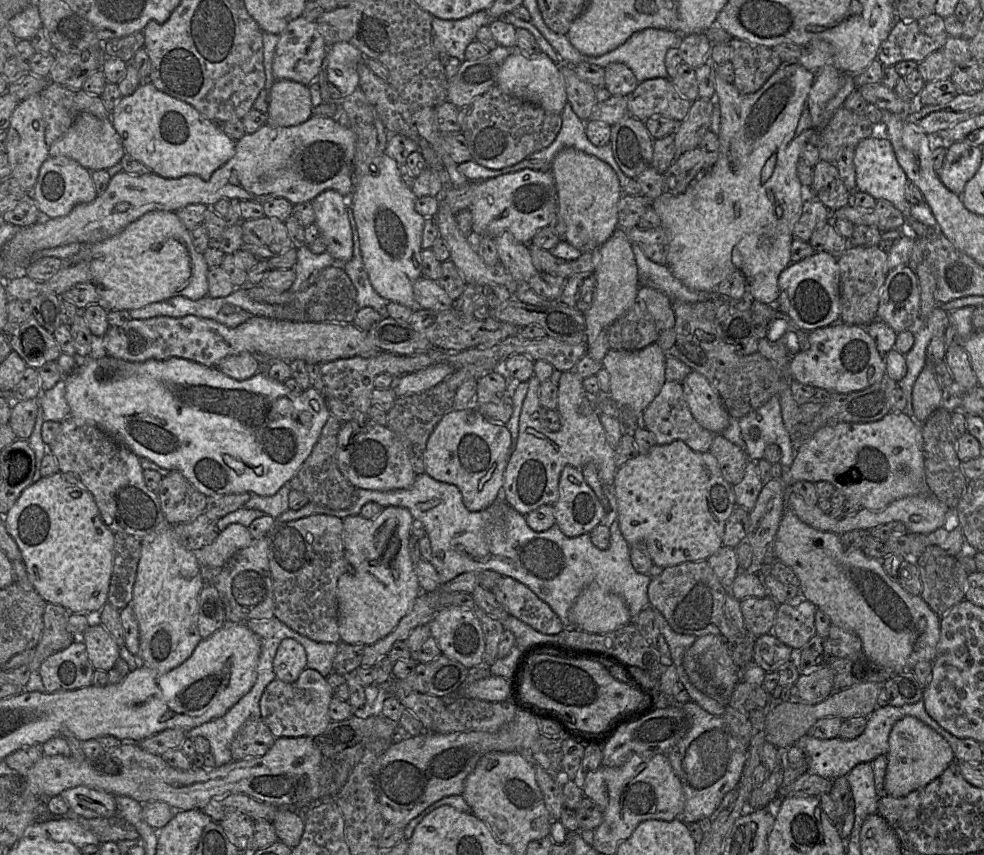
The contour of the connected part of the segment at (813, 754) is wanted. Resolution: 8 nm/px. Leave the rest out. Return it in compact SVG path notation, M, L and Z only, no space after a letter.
M923 700L915 704L903 705L900 707L892 705L877 707L867 717L868 721L864 732L855 739L845 740L839 737L832 739L818 739L805 735L795 743L795 746L799 747L805 754L806 762L808 764L807 773L817 774L826 779L834 780L838 777L847 776L848 773L860 763L873 762L877 757L887 755L889 751L890 732L895 723L906 716L915 717L931 727L948 742L955 754L960 739L950 734L929 716L925 710Z

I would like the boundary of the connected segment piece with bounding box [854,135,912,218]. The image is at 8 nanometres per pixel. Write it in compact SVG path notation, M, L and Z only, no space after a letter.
M870 136L855 146L854 165L856 182L859 191L866 192L876 199L887 199L898 208L903 215L911 216L912 204L905 197L908 178L899 165L893 146L888 138Z

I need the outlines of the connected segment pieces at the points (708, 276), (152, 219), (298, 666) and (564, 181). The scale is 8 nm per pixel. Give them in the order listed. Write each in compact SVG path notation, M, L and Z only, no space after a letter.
M813 41L803 46L802 55L796 59L783 61L779 68L754 93L741 94L733 83L729 83L715 73L715 103L718 103L721 110L720 131L718 134L720 149L718 160L707 171L702 173L683 193L673 195L664 191L659 197L651 201L651 205L661 219L661 225L667 231L669 237L669 248L666 265L670 271L685 286L717 293L717 286L733 272L740 272L746 281L748 295L760 302L776 305L779 296L778 277L780 273L790 264L791 244L794 240L793 229L802 214L803 199L802 184L797 173L797 164L801 159L801 151L808 139L818 130L821 116L827 102L837 93L841 87L843 73L840 72L831 61L831 48L825 41Z
M151 211L134 222L126 226L121 232L117 235L108 238L104 241L93 243L89 245L91 249L91 261L90 261L90 270L92 274L92 283L96 286L97 291L100 296L99 303L92 304L101 304L106 310L134 310L137 308L144 307L150 303L163 301L172 297L186 297L189 299L197 300L201 299L208 295L208 271L209 267L205 261L203 254L196 251L192 244L190 231L186 229L183 223L179 220L175 212L168 211Z
M292 638L283 639L273 660L276 678L286 683L295 682L305 668L307 655L304 647Z
M567 147L557 153L550 172L557 189L557 217L565 223L564 241L582 254L598 249L618 227L618 203L623 191L615 171L599 158Z

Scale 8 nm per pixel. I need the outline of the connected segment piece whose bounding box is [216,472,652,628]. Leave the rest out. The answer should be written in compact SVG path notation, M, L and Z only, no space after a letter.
M426 472L416 475L413 485L408 489L383 492L355 488L356 502L343 510L332 510L312 502L301 509L290 510L290 491L289 484L285 484L270 496L250 494L250 499L244 507L220 518L216 525L220 531L233 523L242 524L248 529L253 520L264 515L279 522L298 520L314 514L332 515L343 519L360 514L362 507L370 502L375 502L383 508L403 507L410 511L415 520L424 525L431 542L431 563L437 570L442 584L465 572L495 571L529 587L551 607L565 628L574 628L570 624L570 609L579 594L590 585L598 585L603 590L621 596L628 606L631 622L649 605L647 591L652 576L639 574L633 567L630 545L623 537L617 520L609 526L609 547L599 549L591 542L589 533L567 537L557 524L543 532L532 530L525 516L518 513L504 499L497 499L484 510L469 511L457 486L437 481Z

